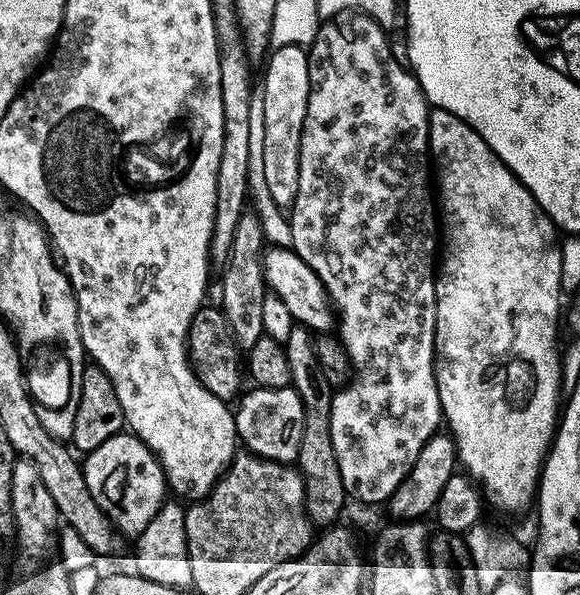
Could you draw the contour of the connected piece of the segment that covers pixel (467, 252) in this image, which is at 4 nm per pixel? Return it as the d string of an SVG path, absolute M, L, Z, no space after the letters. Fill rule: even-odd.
M431 109L428 120L428 144L432 159L432 170L436 175L436 198L440 203L440 265L436 270L434 291L436 292L436 324L434 325L434 375L438 381L438 395L448 433L458 449L461 469L474 479L480 487L485 501L506 514L518 514L535 505L538 484L542 477L542 464L554 440L554 432L560 421L560 399L562 392L562 364L560 344L556 332L560 326L560 311L564 297L560 280L560 234L553 220L540 208L540 204L528 192L526 185L488 148L484 136L476 132L460 116L452 116L447 110Z

